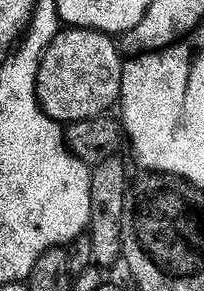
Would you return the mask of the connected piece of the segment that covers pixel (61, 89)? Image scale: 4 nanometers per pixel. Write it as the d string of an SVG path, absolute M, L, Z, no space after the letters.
M65 27L40 58L36 93L41 110L60 126L111 113L121 99L125 61L120 56L117 41L105 32Z

